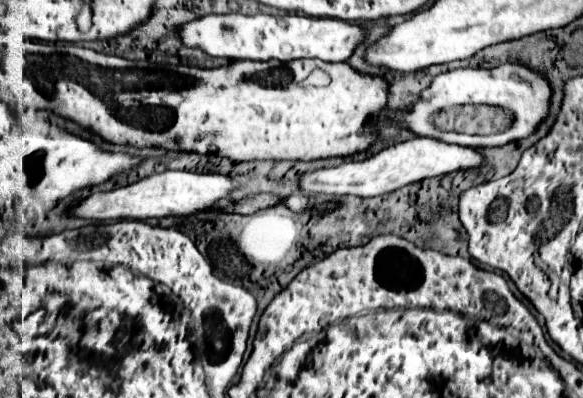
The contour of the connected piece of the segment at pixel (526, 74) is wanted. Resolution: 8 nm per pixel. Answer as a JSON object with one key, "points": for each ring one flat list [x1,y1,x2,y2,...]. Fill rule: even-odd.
{"points":[[501,64,493,70,473,70,473,68,457,68,433,78,433,84,421,92,421,98,413,102,411,112,397,112,395,118,401,120,401,128,409,128,419,136,441,138,445,142,471,146,471,148,489,148,489,146,505,146,523,138,529,138,537,132,539,124,549,116,551,102,551,84,537,70,523,64],[463,104,495,104,501,108,509,108,515,114,515,122,507,132,491,134,491,136,469,136,461,132,445,132,433,124,433,116,451,106]]}

